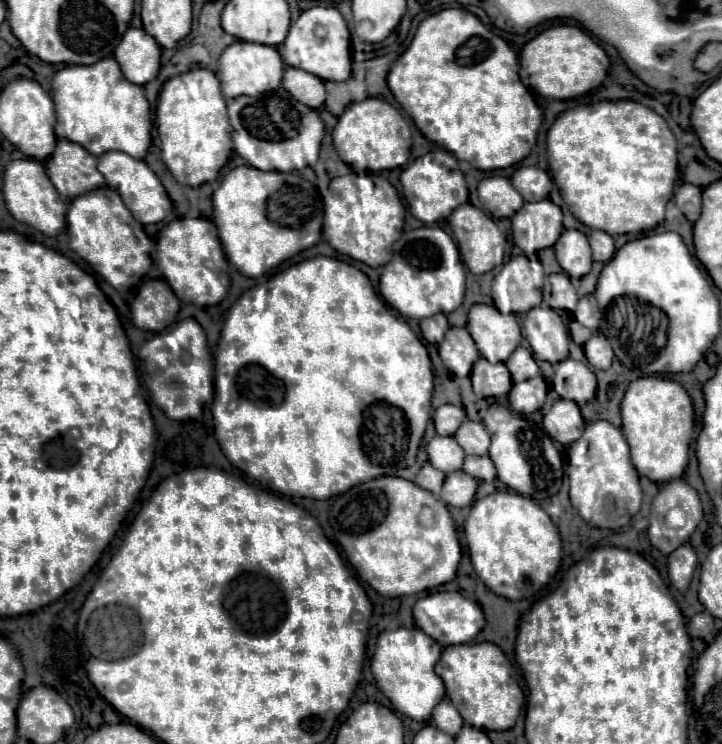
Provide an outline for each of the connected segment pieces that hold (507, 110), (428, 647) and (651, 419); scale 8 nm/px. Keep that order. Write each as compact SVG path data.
M444 9L426 17L418 27L412 45L394 61L388 73L388 87L426 139L454 153L460 161L476 163L476 169L492 171L516 165L528 157L536 145L542 109L518 77L516 53L502 37L492 33L466 9Z
M400 627L396 631L384 631L378 635L376 653L372 657L372 675L378 689L390 699L398 713L420 723L430 721L434 707L444 699L444 683L434 673L434 665L440 659L440 653L442 645L416 627Z
M640 377L628 385L622 399L622 433L630 445L636 471L654 483L680 479L688 467L688 449L694 431L694 407L684 387L672 379Z

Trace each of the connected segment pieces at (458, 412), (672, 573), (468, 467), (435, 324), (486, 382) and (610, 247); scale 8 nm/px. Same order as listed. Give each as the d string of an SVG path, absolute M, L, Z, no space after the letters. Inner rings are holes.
M442 405L434 411L434 425L438 435L442 437L454 435L464 419L466 419L466 411L456 405Z
M690 545L678 547L672 555L668 555L668 577L674 589L684 593L690 585L692 573L696 569L696 553Z
M468 455L464 459L464 471L468 475L472 475L478 481L486 481L492 483L496 479L496 467L492 463L492 459L488 455L478 457L478 455Z
M444 313L420 321L422 337L424 337L428 343L436 343L436 345L440 345L440 343L444 341L444 333L448 331L448 327L450 327L450 325L448 325Z
M480 357L472 369L472 385L478 397L502 397L508 395L512 381L504 363L488 363Z
M592 231L590 247L592 247L592 259L594 261L606 263L614 255L614 239L606 231Z

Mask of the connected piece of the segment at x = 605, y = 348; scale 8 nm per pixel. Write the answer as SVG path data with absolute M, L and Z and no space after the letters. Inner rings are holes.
M594 333L588 339L588 343L584 345L584 353L594 369L610 369L614 359L614 351L602 333Z

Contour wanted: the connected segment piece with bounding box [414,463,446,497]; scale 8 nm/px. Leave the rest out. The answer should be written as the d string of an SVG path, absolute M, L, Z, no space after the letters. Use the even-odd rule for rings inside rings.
M426 463L426 465L420 469L420 473L416 475L414 483L416 483L416 485L420 485L422 489L426 489L426 491L430 491L430 493L434 493L434 495L438 497L438 495L440 495L440 489L442 489L442 483L444 483L444 479L446 479L446 475L444 475L442 471L438 471L438 469L434 469L430 463Z

